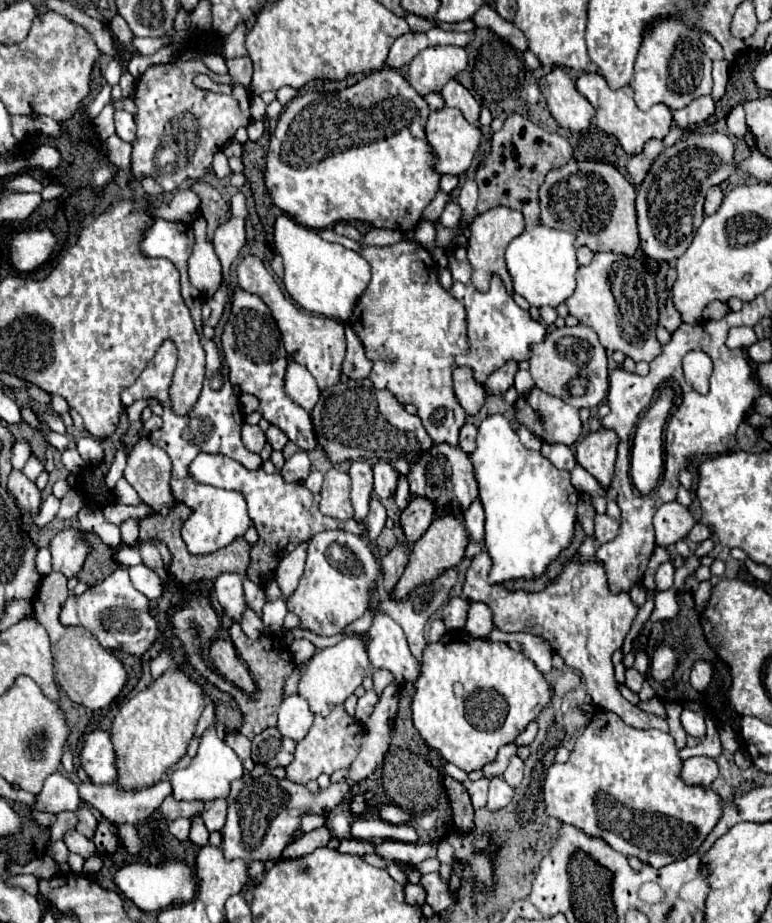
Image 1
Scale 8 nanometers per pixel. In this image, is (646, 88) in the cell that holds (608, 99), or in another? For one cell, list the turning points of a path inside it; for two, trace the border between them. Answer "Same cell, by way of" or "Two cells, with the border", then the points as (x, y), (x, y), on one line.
Two cells, with the border (630, 83), (630, 86), (634, 89), (634, 102), (640, 110), (648, 111), (654, 104), (662, 103), (672, 111)

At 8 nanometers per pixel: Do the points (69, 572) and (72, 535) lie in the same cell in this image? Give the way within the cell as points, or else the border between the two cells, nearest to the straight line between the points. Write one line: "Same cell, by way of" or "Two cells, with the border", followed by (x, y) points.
Same cell, by way of (67, 553)

